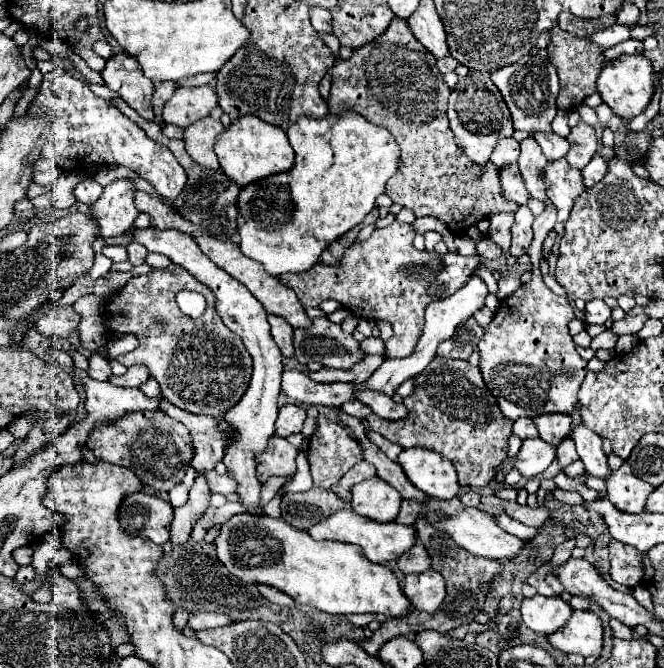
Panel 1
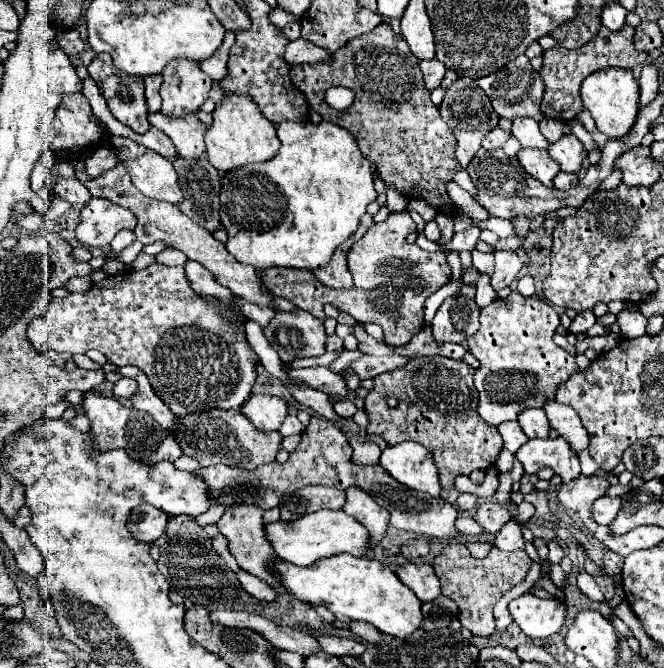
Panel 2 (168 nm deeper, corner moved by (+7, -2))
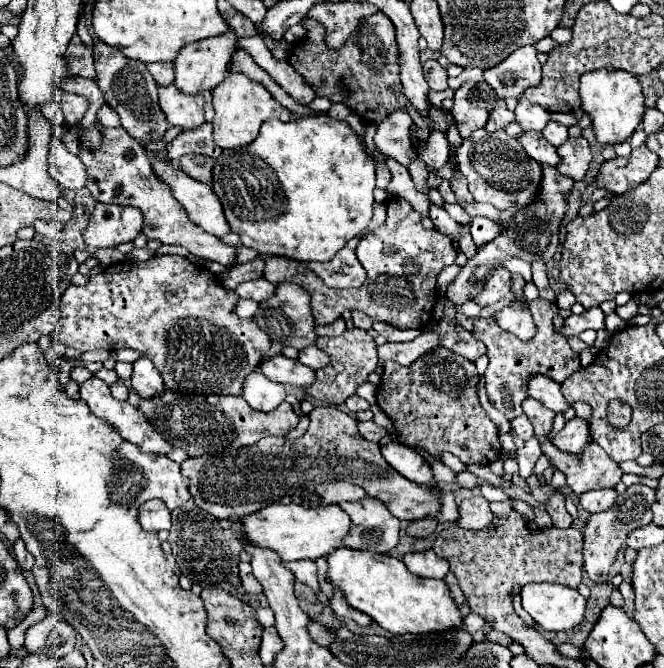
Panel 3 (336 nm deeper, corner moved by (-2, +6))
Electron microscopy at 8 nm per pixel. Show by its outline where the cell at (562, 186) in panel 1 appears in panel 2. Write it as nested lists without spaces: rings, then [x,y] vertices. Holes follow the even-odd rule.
[[[522,148],[518,150],[518,162],[522,164],[522,168],[534,176],[536,180],[540,180],[544,186],[552,186],[552,178],[560,172],[560,166],[548,156],[546,150],[530,150],[530,148]]]

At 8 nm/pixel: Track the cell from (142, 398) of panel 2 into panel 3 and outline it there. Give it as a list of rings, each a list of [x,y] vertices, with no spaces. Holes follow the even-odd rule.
[[[143,356],[133,362],[131,386],[141,398],[157,398],[165,392],[161,374],[155,370],[153,362],[149,358],[143,358]]]

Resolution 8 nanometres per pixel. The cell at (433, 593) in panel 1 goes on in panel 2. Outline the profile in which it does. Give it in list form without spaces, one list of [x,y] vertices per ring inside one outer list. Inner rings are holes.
[[[406,562],[398,566],[396,574],[410,590],[416,592],[416,596],[422,602],[428,602],[440,596],[440,580],[428,562]]]

